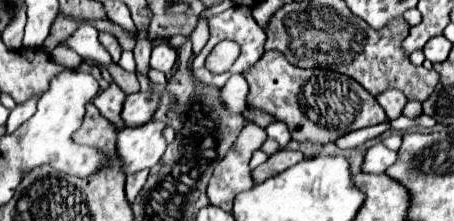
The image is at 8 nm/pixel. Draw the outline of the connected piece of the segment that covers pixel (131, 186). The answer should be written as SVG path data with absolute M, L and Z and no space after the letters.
M145 170L145 172L137 172L137 174L129 174L129 176L127 176L125 194L127 194L129 204L133 204L133 200L135 200L137 194L141 192L141 188L143 188L143 184L145 184L145 180L147 180L147 174L149 174L149 170Z

